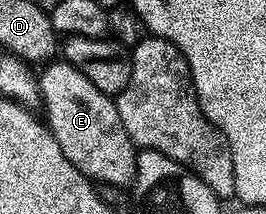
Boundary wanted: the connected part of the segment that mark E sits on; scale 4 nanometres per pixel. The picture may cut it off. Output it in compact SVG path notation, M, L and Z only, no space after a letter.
M50 61L41 68L38 84L42 90L41 106L46 106L44 122L56 137L64 157L95 184L107 183L129 188L138 172L138 151L120 121L118 104L111 96L100 93L80 69L65 61Z

